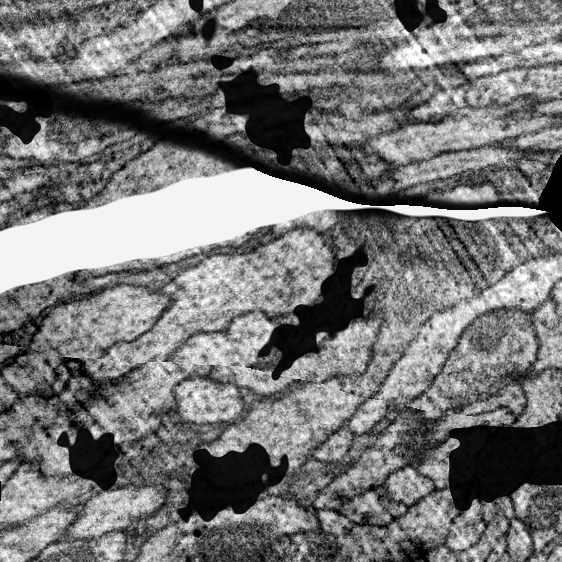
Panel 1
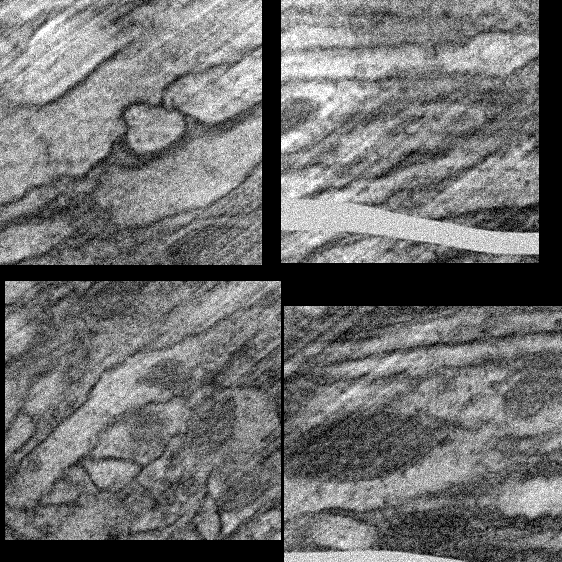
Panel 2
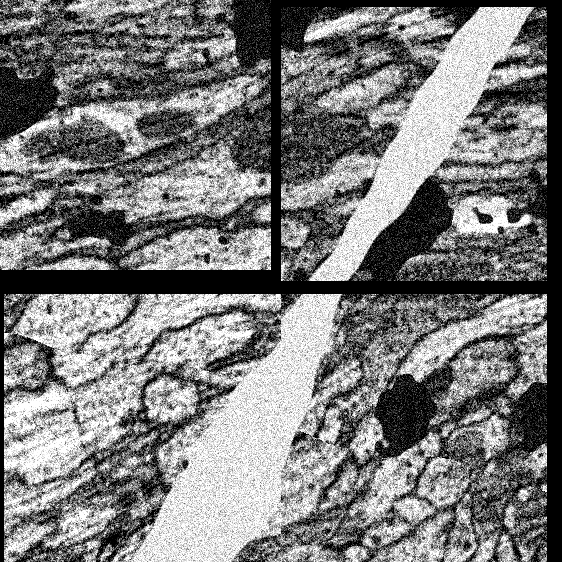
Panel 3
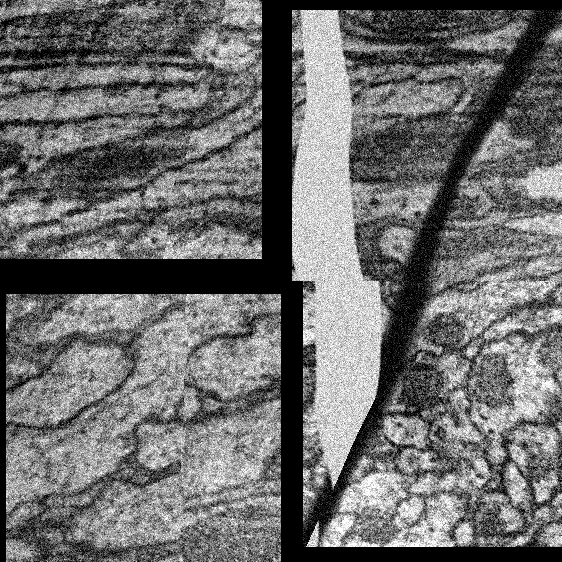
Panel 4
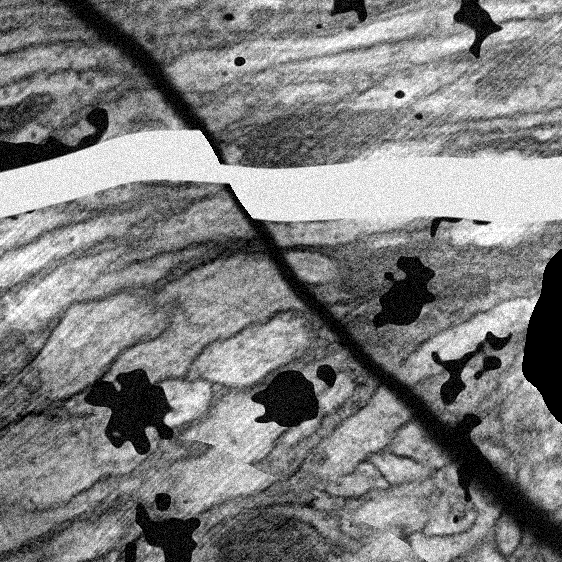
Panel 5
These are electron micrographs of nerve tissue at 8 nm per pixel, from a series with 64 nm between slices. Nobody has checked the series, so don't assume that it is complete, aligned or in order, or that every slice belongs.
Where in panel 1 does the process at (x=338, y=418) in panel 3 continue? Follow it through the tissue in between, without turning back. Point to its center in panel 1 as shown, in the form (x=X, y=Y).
(x=374, y=411)

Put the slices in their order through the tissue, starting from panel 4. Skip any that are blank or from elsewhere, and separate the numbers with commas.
4, 2, 5, 3, 1

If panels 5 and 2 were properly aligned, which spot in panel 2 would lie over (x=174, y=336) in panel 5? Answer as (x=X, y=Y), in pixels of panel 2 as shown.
(x=150, y=61)

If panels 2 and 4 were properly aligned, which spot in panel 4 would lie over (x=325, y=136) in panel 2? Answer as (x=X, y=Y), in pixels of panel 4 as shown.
(x=24, y=174)

